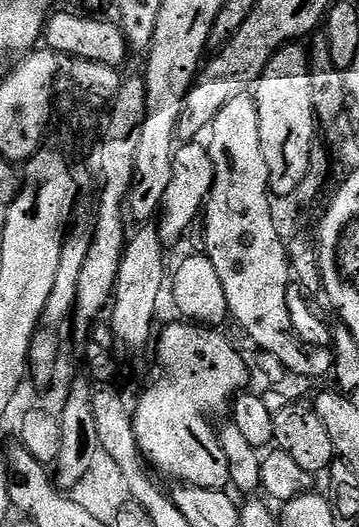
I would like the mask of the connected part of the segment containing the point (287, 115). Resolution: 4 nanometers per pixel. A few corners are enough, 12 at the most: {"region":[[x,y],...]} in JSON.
{"region":[[279,48],[252,83],[271,196],[316,146],[310,57]]}

